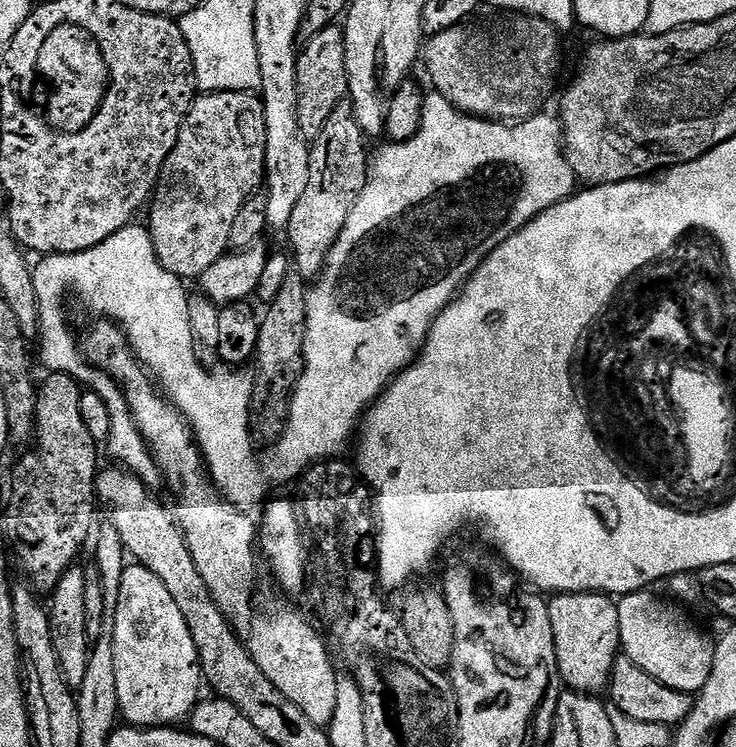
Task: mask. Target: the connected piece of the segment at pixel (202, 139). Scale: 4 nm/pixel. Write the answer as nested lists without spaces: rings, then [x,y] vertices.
[[[209,92],[193,99],[180,127],[178,142],[156,179],[154,199],[147,209],[148,235],[154,242],[158,262],[170,274],[185,282],[195,281],[229,251],[230,229],[234,218],[238,218],[238,210],[257,195],[256,187],[265,183],[265,146],[264,107],[252,92]]]

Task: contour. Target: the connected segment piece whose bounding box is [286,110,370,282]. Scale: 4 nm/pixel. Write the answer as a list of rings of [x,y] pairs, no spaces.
[[[348,110],[332,112],[311,141],[310,182],[306,194],[302,194],[298,206],[294,206],[286,229],[288,244],[292,247],[291,267],[305,282],[315,281],[319,276],[338,234],[342,234],[342,226],[346,226],[346,218],[350,218],[350,210],[354,210],[362,190],[368,185],[370,156],[364,153],[364,143],[365,137]]]

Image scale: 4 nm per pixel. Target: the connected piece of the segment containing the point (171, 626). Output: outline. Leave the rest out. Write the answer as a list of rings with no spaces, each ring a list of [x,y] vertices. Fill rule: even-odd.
[[[132,562],[122,574],[122,586],[118,586],[118,610],[114,618],[114,670],[118,686],[118,706],[125,725],[138,728],[167,728],[180,726],[189,719],[202,699],[200,684],[205,683],[204,671],[200,669],[198,650],[194,638],[190,638],[190,626],[182,618],[170,590],[166,590],[162,578],[142,565]]]

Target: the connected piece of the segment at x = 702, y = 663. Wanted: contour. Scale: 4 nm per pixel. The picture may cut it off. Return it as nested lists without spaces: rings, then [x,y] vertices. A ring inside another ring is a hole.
[[[651,591],[632,592],[618,600],[618,626],[623,655],[629,656],[650,678],[679,692],[698,694],[710,678],[714,644],[707,640],[667,599],[651,596]],[[672,603],[672,604],[667,604]]]

